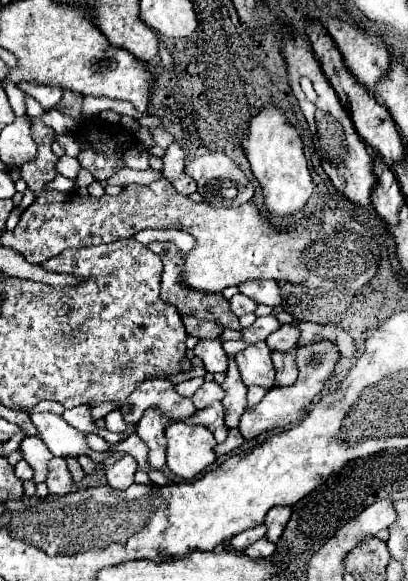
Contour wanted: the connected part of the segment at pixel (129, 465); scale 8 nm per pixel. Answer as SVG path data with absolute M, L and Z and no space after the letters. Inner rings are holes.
M124 455L120 461L116 461L108 471L106 471L106 479L108 485L114 489L128 489L134 483L134 473L138 469L138 463L134 457Z

